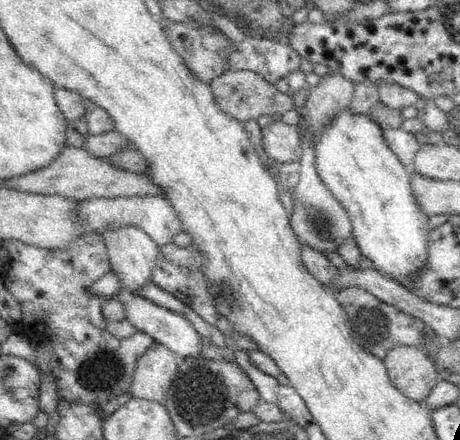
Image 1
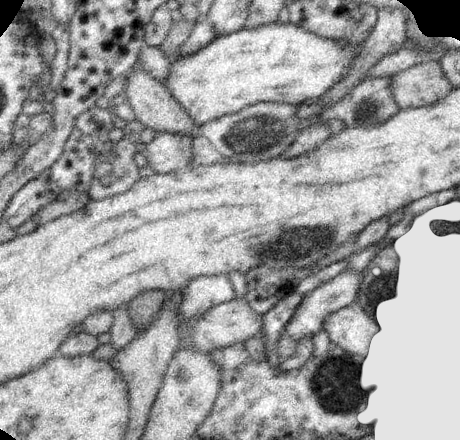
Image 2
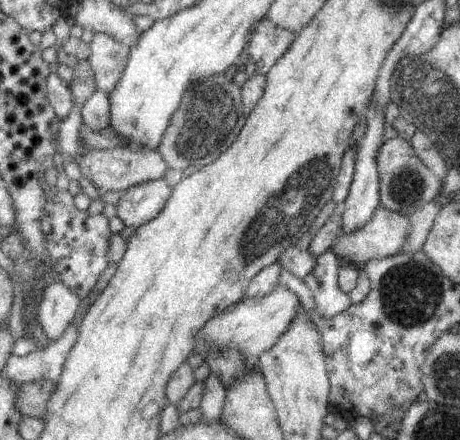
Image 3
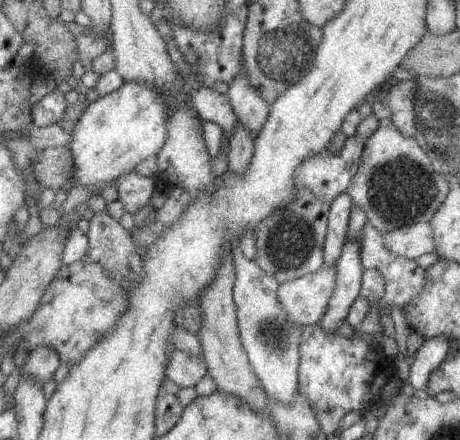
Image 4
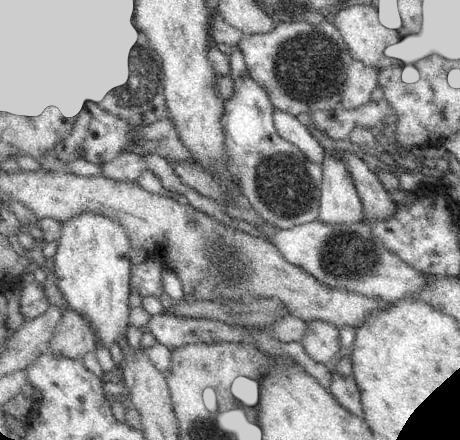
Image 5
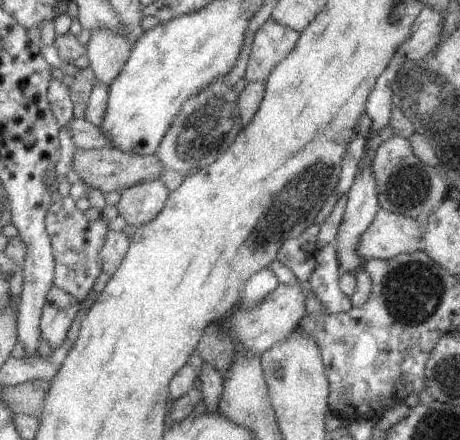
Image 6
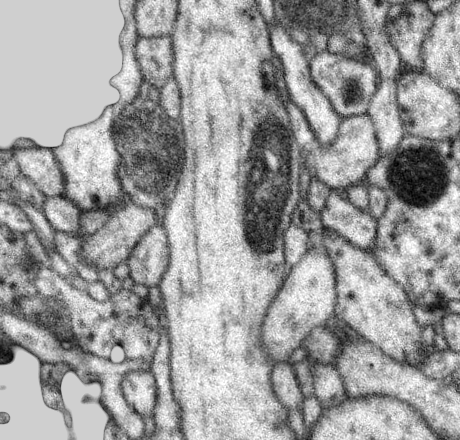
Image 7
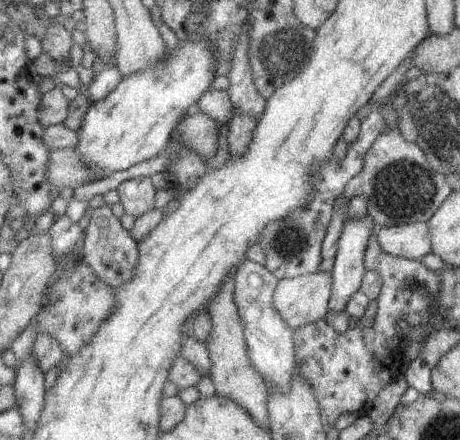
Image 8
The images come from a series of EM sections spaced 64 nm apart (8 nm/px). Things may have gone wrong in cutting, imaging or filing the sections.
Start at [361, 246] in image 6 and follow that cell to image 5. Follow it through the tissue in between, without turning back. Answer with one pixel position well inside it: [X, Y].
[361, 79]

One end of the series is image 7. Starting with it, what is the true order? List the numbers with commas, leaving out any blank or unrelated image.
7, 3, 6, 2, 1, 8, 4, 5

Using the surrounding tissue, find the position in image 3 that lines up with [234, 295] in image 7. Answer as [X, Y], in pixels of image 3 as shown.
[189, 283]

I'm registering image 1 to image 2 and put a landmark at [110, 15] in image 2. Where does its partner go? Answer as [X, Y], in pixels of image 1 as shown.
[395, 49]

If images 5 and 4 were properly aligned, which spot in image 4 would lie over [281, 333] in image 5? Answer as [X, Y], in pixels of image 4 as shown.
[170, 329]

